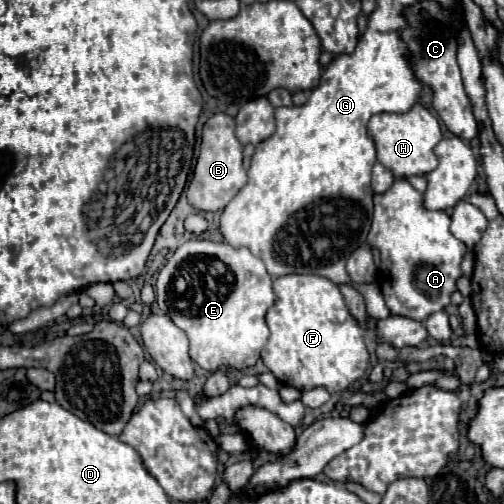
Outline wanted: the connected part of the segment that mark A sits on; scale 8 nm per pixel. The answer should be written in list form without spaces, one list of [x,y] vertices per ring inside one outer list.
[[[396,179],[384,193],[374,195],[374,217],[368,233],[370,247],[378,247],[382,255],[380,265],[380,289],[386,307],[392,315],[408,317],[414,321],[426,321],[428,315],[442,311],[450,305],[450,297],[456,291],[456,281],[462,277],[462,261],[466,245],[450,233],[450,217],[444,211],[428,211],[422,205],[422,193],[418,193],[406,179]]]

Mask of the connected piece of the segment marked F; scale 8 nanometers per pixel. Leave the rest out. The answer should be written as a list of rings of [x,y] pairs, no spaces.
[[[284,275],[274,279],[272,289],[276,293],[276,301],[266,313],[270,339],[262,349],[264,365],[274,373],[278,381],[294,385],[296,389],[314,389],[322,385],[330,393],[348,389],[366,371],[368,349],[364,345],[364,329],[348,313],[338,285],[320,275]]]

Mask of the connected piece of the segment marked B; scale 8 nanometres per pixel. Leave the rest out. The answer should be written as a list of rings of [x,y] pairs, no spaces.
[[[226,113],[212,115],[202,127],[202,143],[198,163],[188,185],[188,203],[196,211],[220,211],[246,185],[246,171],[242,167],[242,143],[234,135],[234,119]]]

